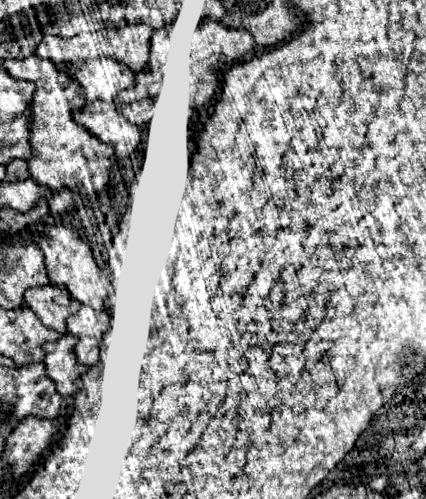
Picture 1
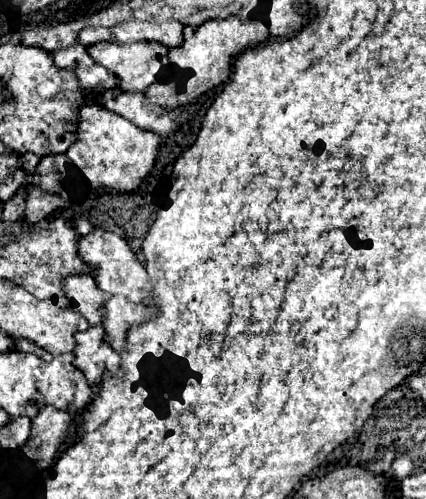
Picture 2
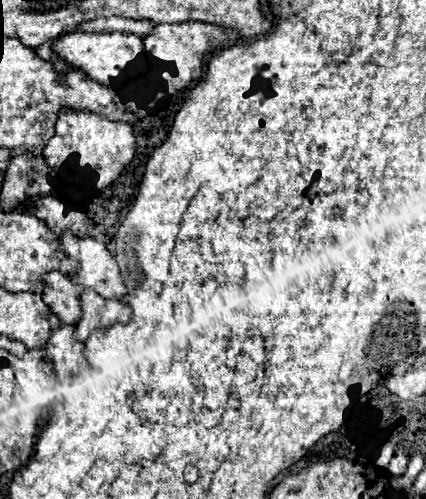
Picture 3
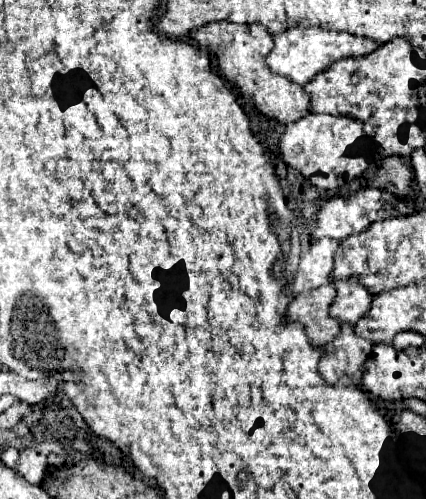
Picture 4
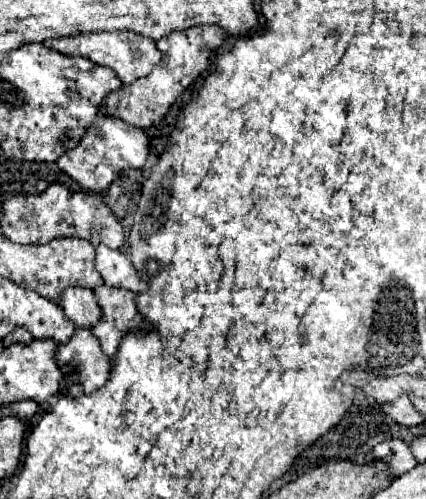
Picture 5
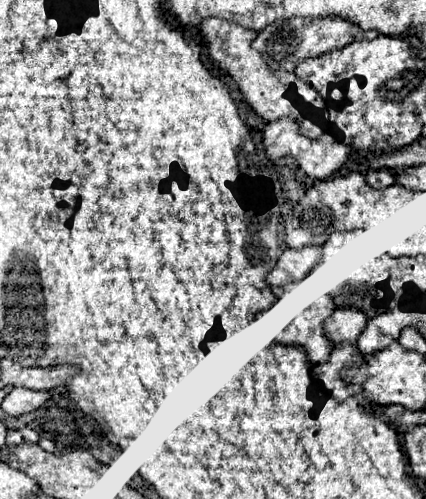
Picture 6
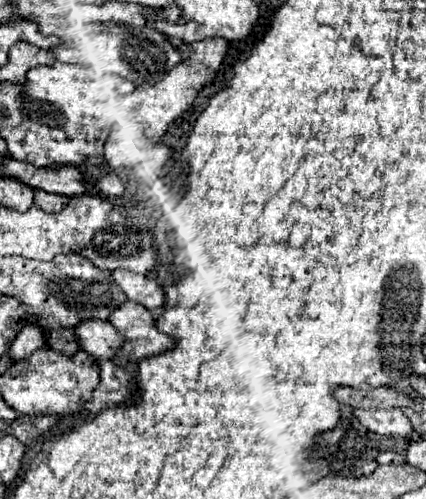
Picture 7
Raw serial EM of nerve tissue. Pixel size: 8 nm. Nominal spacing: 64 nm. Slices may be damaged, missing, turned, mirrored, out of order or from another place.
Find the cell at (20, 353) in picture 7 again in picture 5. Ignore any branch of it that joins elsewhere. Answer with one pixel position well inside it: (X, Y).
(21, 336)

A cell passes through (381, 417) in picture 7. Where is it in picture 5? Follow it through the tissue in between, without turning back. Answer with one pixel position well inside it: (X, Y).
(402, 411)

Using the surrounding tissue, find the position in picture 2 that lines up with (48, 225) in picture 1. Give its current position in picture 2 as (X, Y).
(80, 213)

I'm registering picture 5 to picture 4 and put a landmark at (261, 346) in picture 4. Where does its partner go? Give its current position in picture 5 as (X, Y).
(164, 346)

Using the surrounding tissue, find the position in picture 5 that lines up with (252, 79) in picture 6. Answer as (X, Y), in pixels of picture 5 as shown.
(165, 88)

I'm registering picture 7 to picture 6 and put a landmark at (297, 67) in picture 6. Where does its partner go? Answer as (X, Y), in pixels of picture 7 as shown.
(130, 81)

